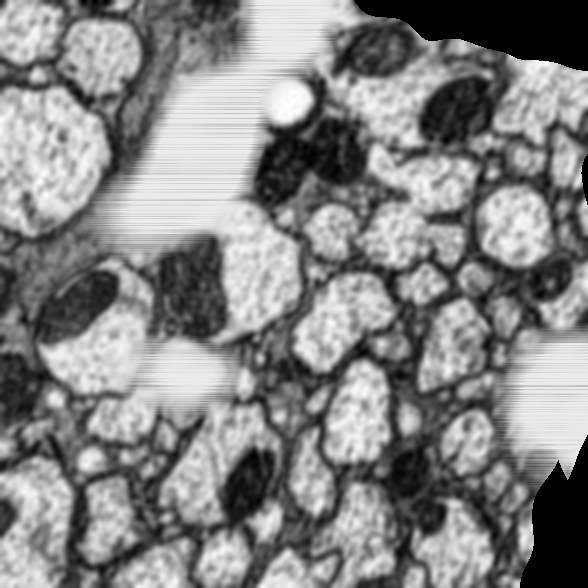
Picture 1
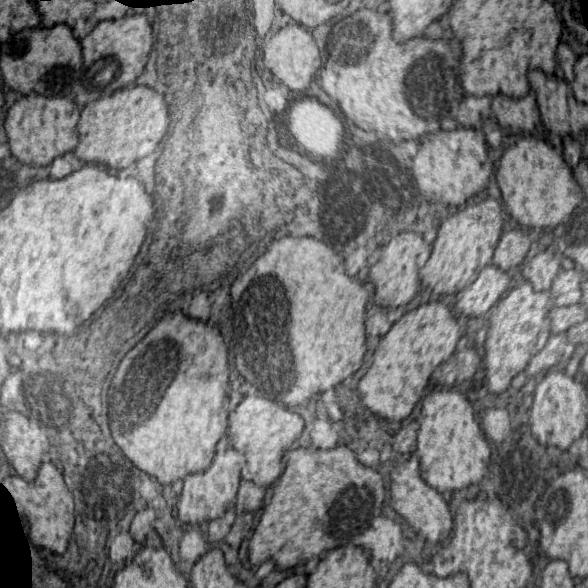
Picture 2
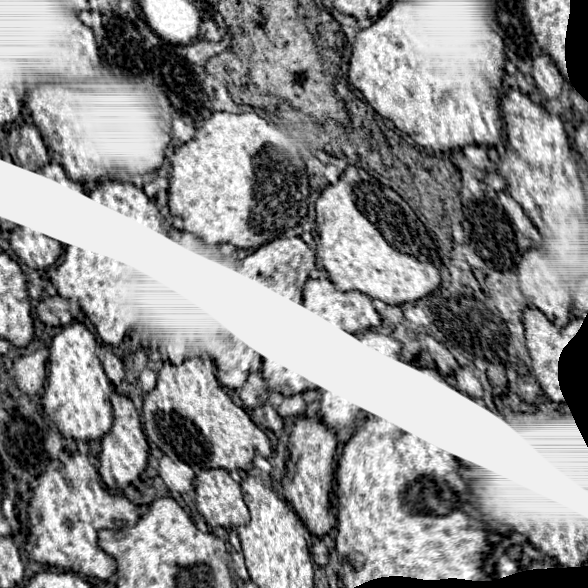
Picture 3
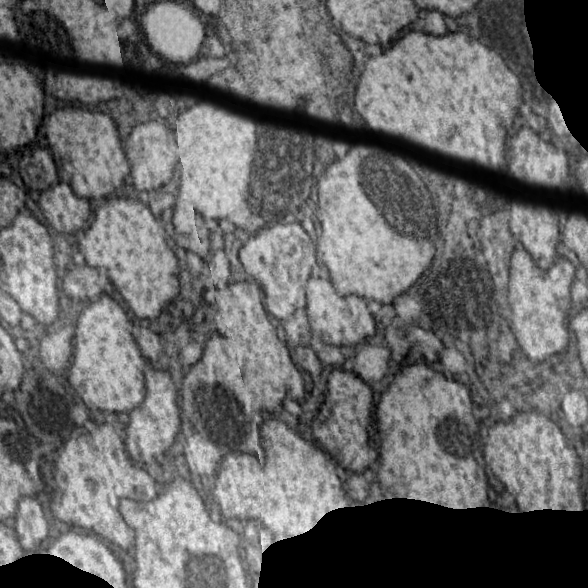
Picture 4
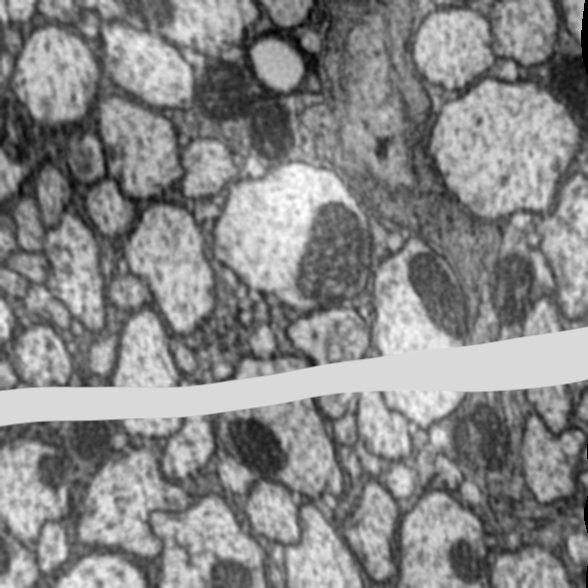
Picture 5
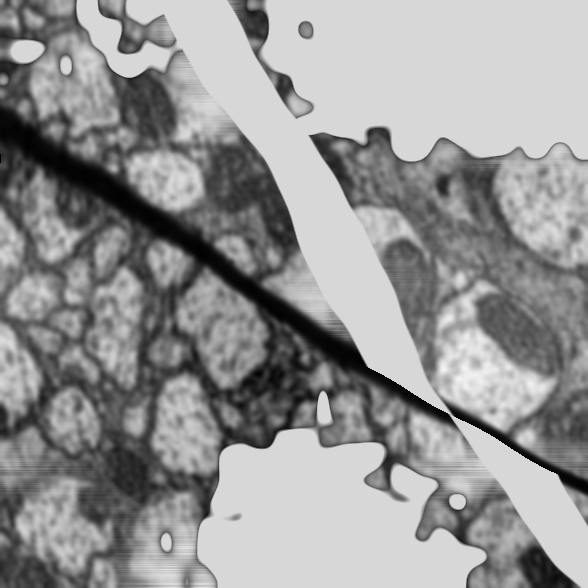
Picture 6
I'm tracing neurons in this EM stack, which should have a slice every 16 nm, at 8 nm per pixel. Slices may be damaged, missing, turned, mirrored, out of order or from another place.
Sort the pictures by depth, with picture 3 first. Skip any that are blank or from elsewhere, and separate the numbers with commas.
3, 4, 5, 6, 1, 2

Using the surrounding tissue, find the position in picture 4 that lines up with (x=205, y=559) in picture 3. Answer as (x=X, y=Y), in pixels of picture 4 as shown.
(x=216, y=551)

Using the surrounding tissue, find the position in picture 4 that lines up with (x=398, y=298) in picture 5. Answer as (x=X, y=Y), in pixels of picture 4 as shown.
(x=347, y=208)

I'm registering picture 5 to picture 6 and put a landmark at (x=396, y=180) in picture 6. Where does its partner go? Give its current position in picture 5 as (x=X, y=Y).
(x=335, y=144)

